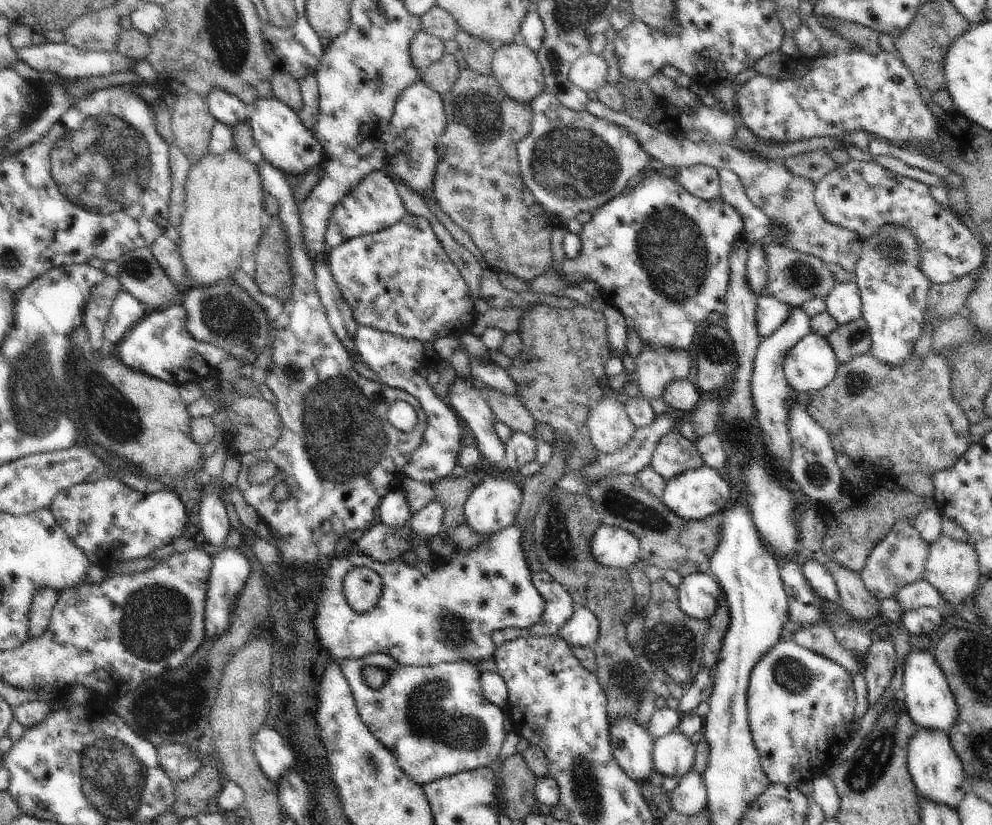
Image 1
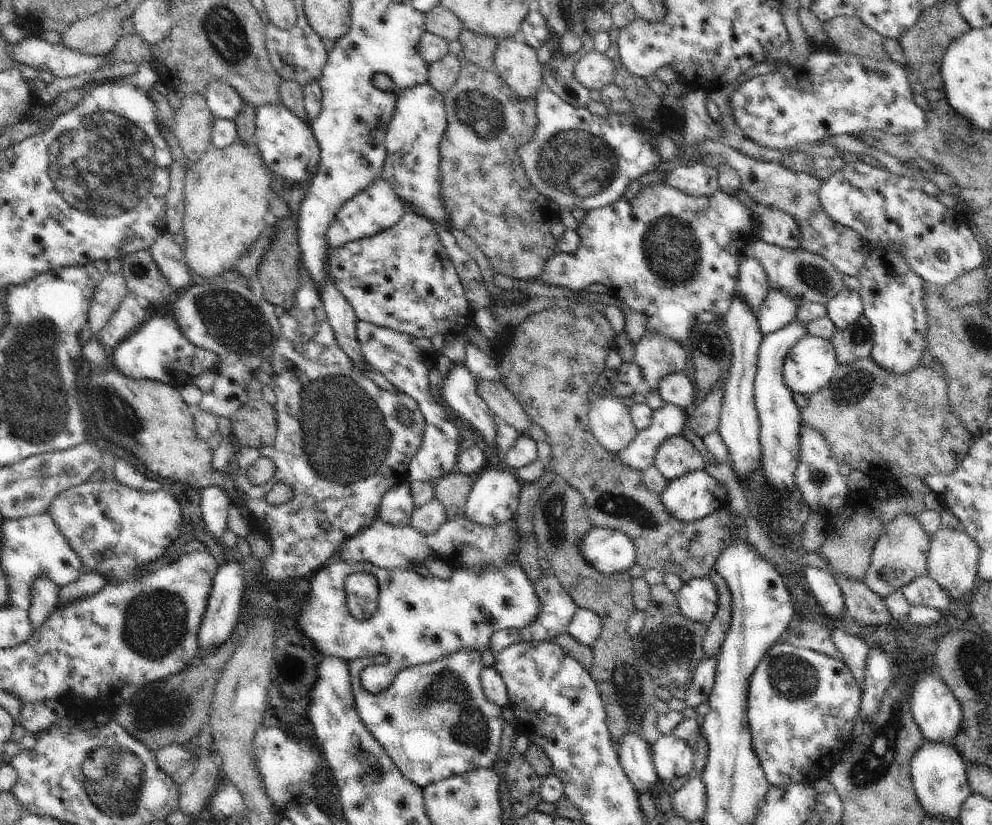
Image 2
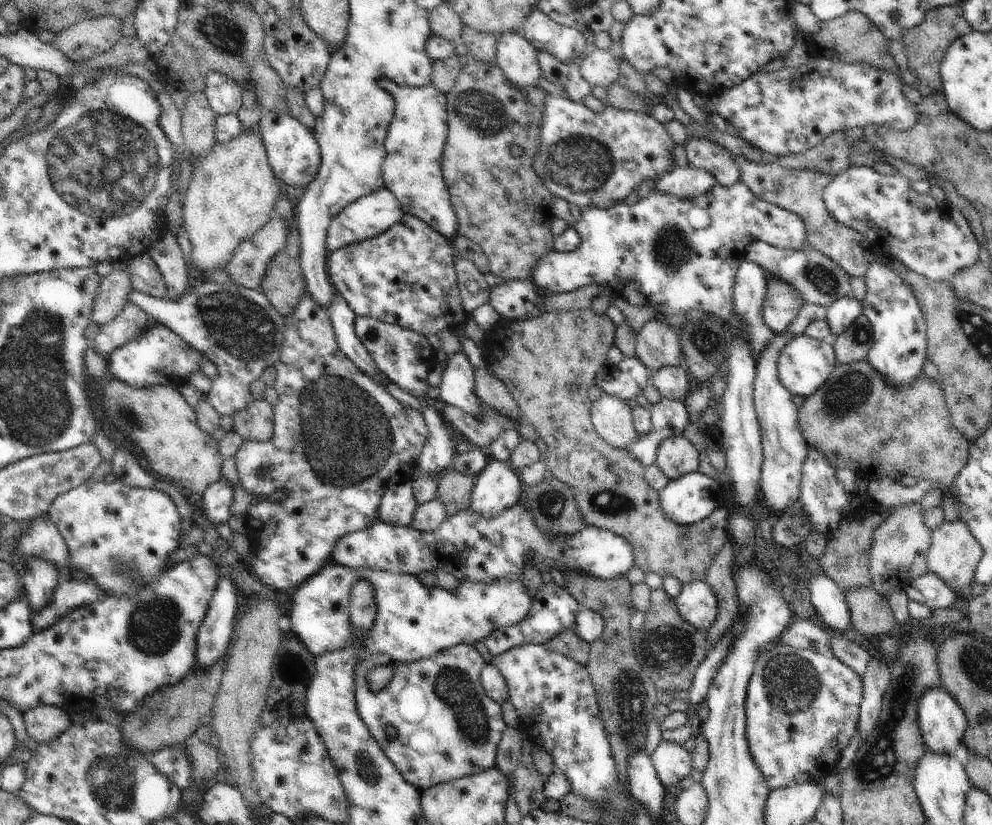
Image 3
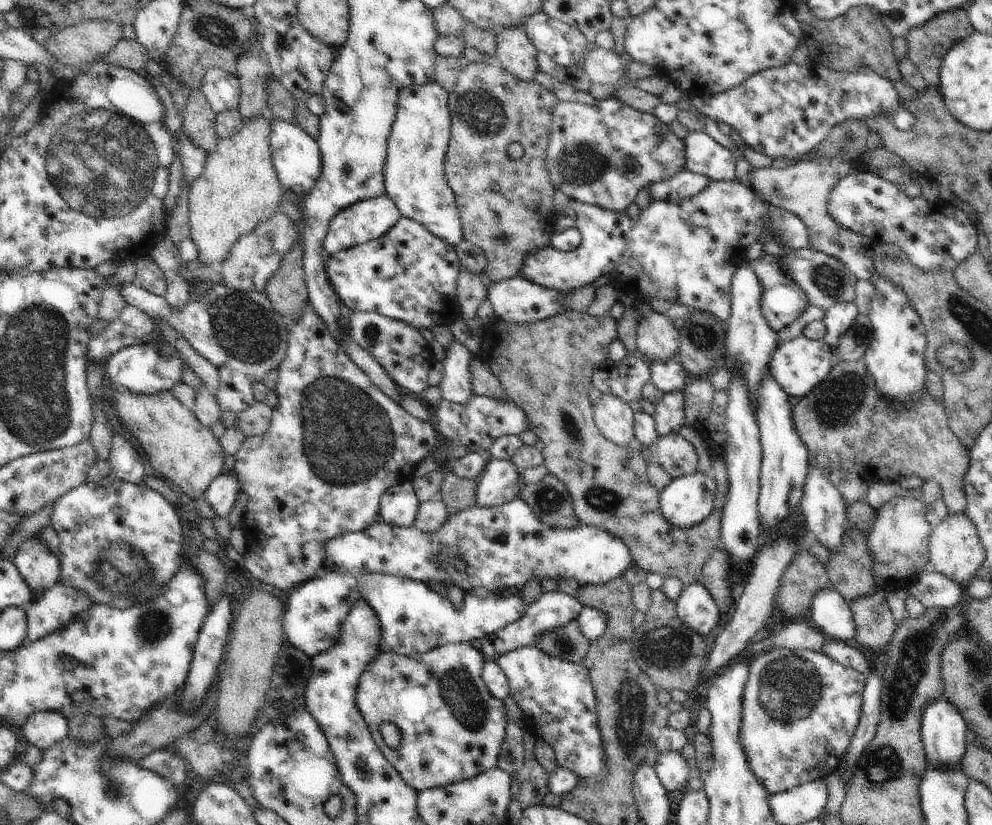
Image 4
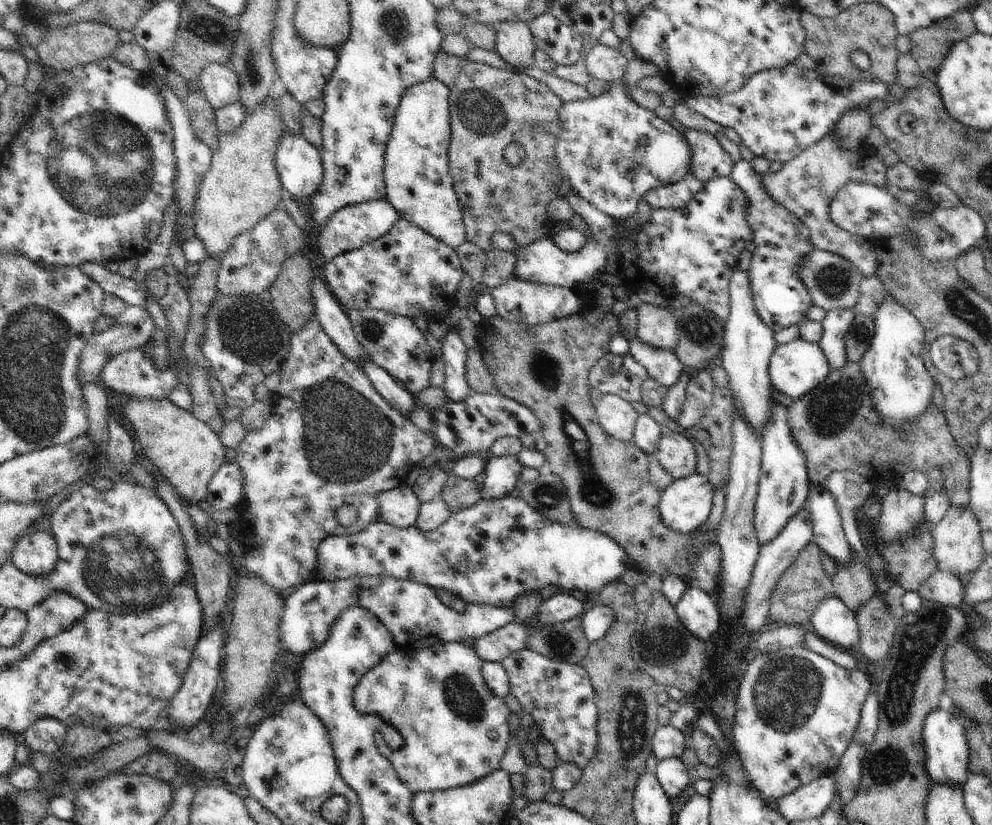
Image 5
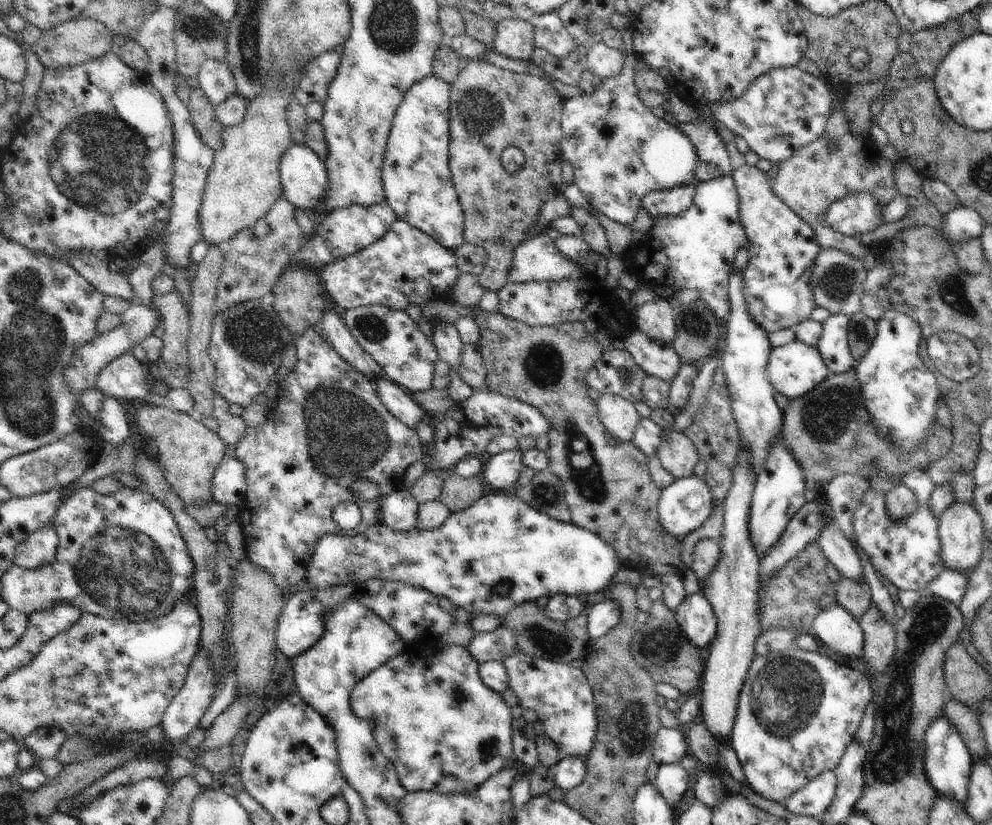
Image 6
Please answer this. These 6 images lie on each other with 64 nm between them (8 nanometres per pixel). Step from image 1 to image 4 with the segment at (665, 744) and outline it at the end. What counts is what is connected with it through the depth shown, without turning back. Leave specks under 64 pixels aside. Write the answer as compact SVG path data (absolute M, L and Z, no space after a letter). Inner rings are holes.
M670 751L657 754L653 770L656 771L660 782L668 793L687 789L686 784L692 777L688 762L679 752Z

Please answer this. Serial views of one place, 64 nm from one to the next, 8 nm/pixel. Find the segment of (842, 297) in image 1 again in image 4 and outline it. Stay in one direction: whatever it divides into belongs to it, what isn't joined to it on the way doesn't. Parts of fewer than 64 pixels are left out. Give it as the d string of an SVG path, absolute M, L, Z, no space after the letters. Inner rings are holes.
M838 302L826 311L823 318L824 324L826 324L826 334L824 334L822 342L830 346L832 354L836 352L835 348L838 348L840 338L846 334L858 315L855 302Z

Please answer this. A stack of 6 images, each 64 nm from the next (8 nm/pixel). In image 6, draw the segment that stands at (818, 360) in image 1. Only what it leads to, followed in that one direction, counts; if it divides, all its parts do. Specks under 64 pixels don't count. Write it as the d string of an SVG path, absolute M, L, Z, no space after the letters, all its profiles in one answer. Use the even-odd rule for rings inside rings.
M796 339L771 350L768 362L766 362L766 372L768 373L768 382L772 384L775 392L780 392L791 400L809 393L814 387L824 382L830 374L817 347L808 346Z

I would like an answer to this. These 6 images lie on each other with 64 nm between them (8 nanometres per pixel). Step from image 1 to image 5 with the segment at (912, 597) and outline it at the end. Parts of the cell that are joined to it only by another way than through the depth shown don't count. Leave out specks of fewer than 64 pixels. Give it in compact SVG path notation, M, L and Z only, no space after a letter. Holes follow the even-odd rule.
M939 570L917 592L923 602L940 602L946 606L959 607L965 595L965 580L954 573Z

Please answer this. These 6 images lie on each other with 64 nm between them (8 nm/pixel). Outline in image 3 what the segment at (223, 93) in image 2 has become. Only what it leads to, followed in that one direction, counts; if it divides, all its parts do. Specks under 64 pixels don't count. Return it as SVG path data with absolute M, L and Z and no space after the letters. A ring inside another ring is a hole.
M210 72L206 76L203 93L217 116L237 114L241 106L243 87L226 74Z

